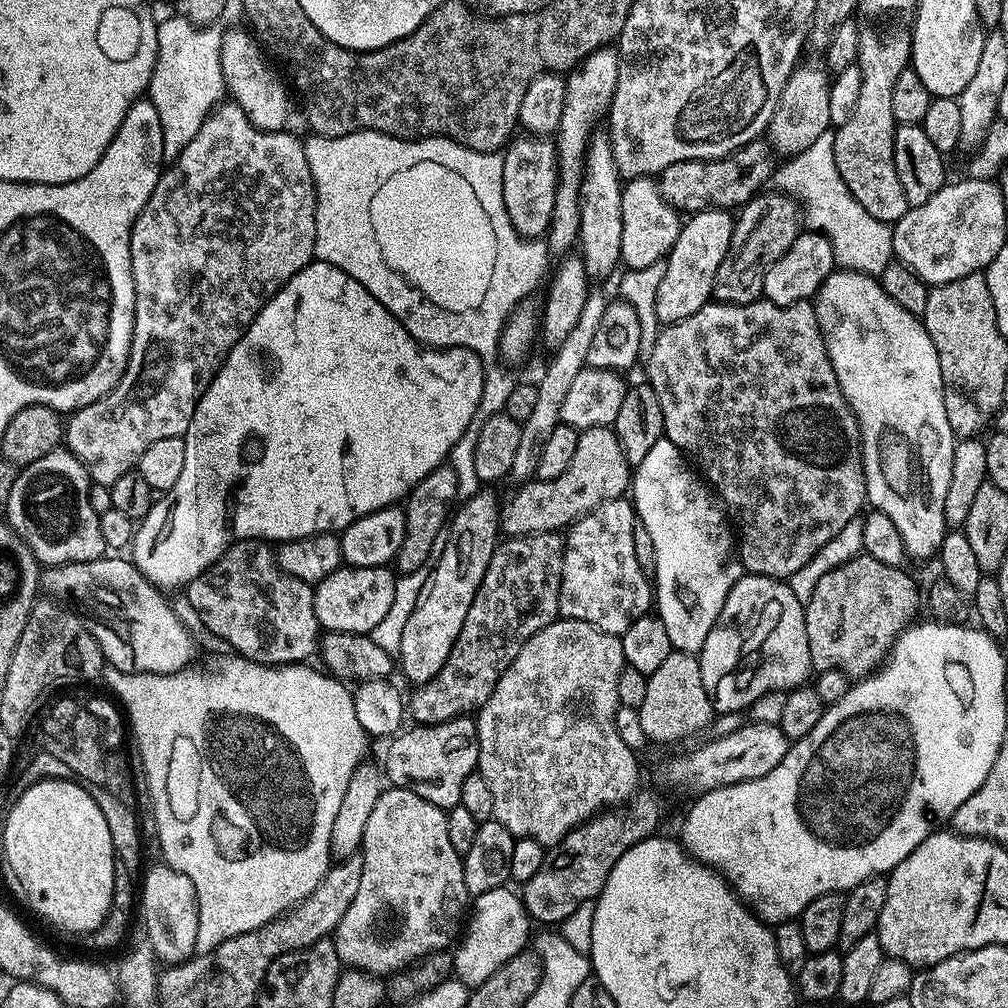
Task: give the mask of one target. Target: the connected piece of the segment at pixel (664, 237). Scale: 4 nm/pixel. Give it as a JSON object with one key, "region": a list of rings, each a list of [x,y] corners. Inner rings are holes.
{"region":[[[647,176],[627,181],[621,187],[620,193],[622,194],[622,254],[620,258],[623,267],[628,270],[645,268],[665,259],[680,233],[681,213],[668,205],[662,198],[659,183]]]}

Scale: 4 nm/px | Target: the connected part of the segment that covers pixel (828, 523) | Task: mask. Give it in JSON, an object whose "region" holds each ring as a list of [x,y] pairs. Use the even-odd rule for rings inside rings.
{"region":[[[763,298],[749,304],[709,302],[702,306],[702,310],[690,314],[690,318],[661,327],[647,356],[646,380],[658,394],[658,402],[662,402],[664,436],[674,442],[674,446],[678,446],[689,461],[694,462],[724,505],[738,533],[738,555],[745,573],[772,576],[778,580],[792,576],[802,570],[802,566],[806,566],[806,562],[810,562],[810,558],[814,558],[814,554],[818,554],[818,550],[822,550],[822,546],[826,546],[826,542],[830,542],[830,538],[834,538],[834,534],[838,534],[850,518],[865,511],[868,491],[864,481],[864,454],[860,451],[860,423],[838,386],[834,366],[824,345],[824,333],[818,326],[816,309],[809,301],[794,302],[790,306],[778,306]]]}

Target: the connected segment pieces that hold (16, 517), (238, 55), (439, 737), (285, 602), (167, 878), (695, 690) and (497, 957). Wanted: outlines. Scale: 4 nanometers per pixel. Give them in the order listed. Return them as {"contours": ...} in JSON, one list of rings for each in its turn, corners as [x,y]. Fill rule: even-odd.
{"contours":[[[[57,450],[19,469],[10,490],[6,524],[30,546],[44,566],[99,560],[106,549],[100,513],[90,506],[93,483],[84,464],[72,452]]],[[[240,28],[225,31],[220,38],[220,61],[227,95],[243,110],[246,118],[250,118],[253,126],[263,132],[307,133],[308,119],[304,117],[303,107],[294,99],[289,85],[276,77],[267,59],[265,49],[251,31],[243,32]]],[[[459,716],[441,724],[421,724],[391,737],[392,745],[382,759],[391,787],[405,788],[442,809],[459,808],[462,785],[480,763],[480,743],[472,716]]],[[[237,540],[232,543],[205,572],[188,583],[186,595],[197,618],[218,639],[225,640],[233,653],[248,660],[257,660],[259,664],[294,664],[307,661],[307,656],[317,651],[322,629],[314,614],[313,585],[281,570],[276,565],[273,549],[263,540]]],[[[163,862],[157,864],[157,868],[150,869],[144,876],[144,889],[141,892],[139,889],[138,892],[138,908],[140,904],[141,910],[144,911],[144,932],[148,935],[149,941],[147,940],[147,943],[152,949],[152,955],[156,957],[157,961],[168,966],[182,964],[184,961],[192,959],[197,951],[198,906],[196,905],[196,891],[190,878],[186,878],[186,874],[169,868]]],[[[673,650],[648,676],[646,699],[640,707],[642,730],[646,730],[649,741],[655,744],[672,744],[675,740],[684,740],[695,732],[709,727],[714,719],[711,700],[703,685],[700,661],[693,653]]],[[[505,886],[486,890],[486,894],[475,897],[471,901],[470,919],[467,921],[466,931],[459,937],[452,957],[452,971],[455,979],[462,981],[469,990],[486,982],[486,978],[490,978],[498,969],[506,966],[506,962],[510,962],[510,958],[525,951],[524,902],[517,893],[515,896],[510,889],[511,887]]]]}

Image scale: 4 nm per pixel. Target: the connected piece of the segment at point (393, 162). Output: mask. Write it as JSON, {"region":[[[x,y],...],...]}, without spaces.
{"region":[[[355,132],[354,134],[346,134],[342,138],[330,138],[329,136],[309,135],[303,141],[304,153],[308,156],[310,162],[310,174],[312,181],[316,187],[316,254],[315,259],[324,260],[330,266],[334,266],[338,272],[350,274],[350,278],[354,278],[358,282],[362,282],[362,286],[366,286],[366,290],[370,290],[370,294],[374,294],[374,298],[378,298],[378,302],[382,302],[382,306],[386,306],[386,310],[398,320],[402,322],[402,326],[414,339],[420,341],[421,345],[431,346],[433,348],[469,348],[481,354],[487,352],[496,352],[500,337],[504,330],[504,325],[508,323],[508,318],[512,314],[513,308],[521,303],[523,296],[528,295],[540,282],[544,276],[544,270],[548,266],[550,253],[548,245],[543,239],[526,240],[514,230],[514,226],[510,222],[510,214],[506,214],[506,202],[502,202],[502,166],[504,158],[500,152],[475,152],[461,144],[455,144],[453,140],[447,140],[441,136],[429,136],[422,140],[400,140],[397,136],[387,136],[381,132]]]}

